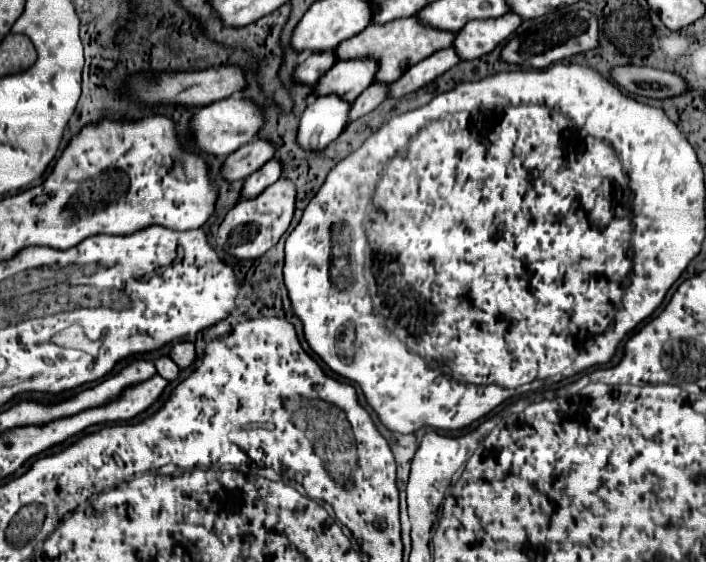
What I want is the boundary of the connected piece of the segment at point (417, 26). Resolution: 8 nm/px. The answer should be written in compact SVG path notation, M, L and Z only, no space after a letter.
M408 17L408 19L400 19L400 21L390 21L386 25L374 25L374 23L370 23L358 35L342 41L334 53L336 53L338 61L350 61L352 57L374 57L374 61L378 61L378 73L374 77L374 83L378 83L378 81L392 83L406 69L410 69L418 61L426 59L430 53L450 47L452 41L454 41L454 33L424 27L414 17Z

